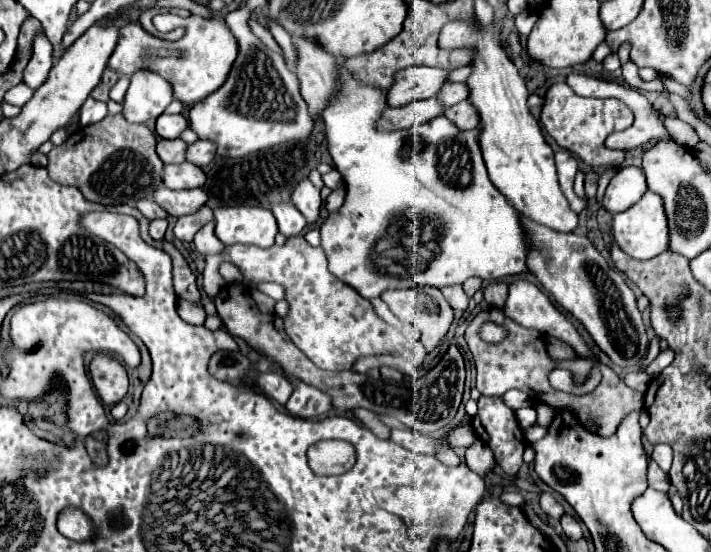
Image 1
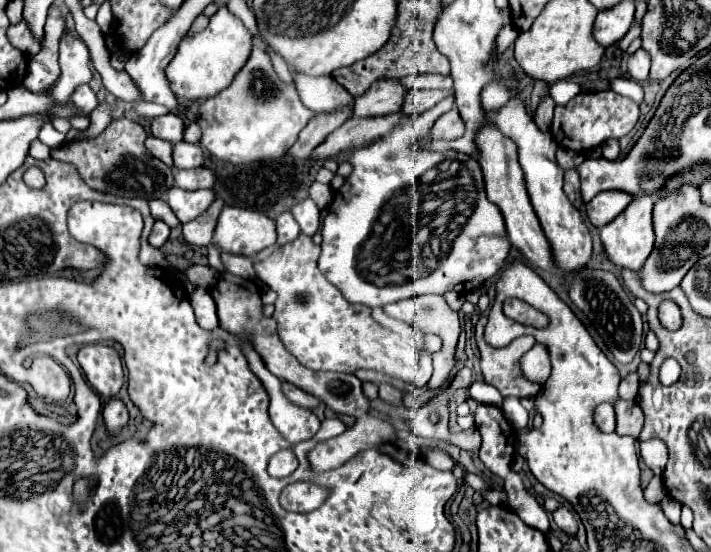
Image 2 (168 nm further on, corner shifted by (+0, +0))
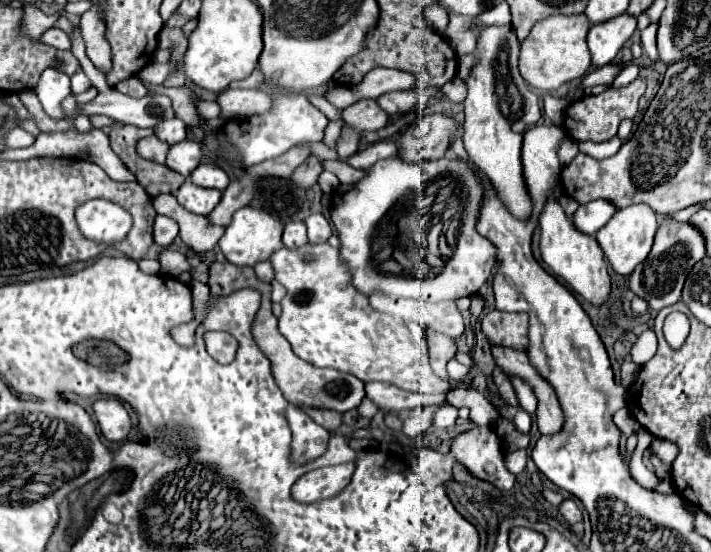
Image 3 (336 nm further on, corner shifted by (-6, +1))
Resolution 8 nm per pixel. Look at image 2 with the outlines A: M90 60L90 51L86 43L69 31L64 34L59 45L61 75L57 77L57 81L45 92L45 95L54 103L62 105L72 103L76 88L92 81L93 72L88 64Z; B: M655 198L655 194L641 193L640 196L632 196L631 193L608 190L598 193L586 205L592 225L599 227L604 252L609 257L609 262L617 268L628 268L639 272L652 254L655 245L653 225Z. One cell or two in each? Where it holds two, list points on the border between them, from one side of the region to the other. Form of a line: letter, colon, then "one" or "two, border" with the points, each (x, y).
A: one
B: two, border (635, 196), (616, 216), (599, 228)

